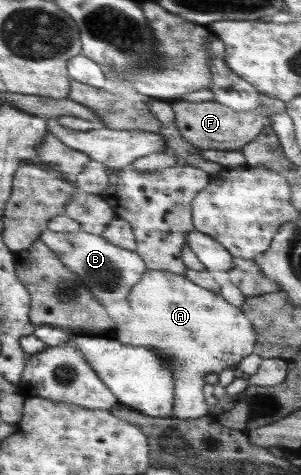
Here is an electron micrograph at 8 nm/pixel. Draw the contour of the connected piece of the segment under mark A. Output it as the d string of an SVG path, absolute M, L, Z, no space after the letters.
M148 269L128 293L128 303L130 303L132 314L130 314L130 318L126 318L126 322L116 325L118 335L113 336L127 346L152 346L166 360L170 360L168 364L172 366L175 382L173 407L176 410L171 417L198 419L209 415L209 407L206 405L202 392L206 385L204 374L236 367L242 359L253 353L254 346L257 345L254 325L244 315L241 307L234 307L234 304L228 303L220 295L220 292L208 291L208 289L192 283L184 275L172 273L172 271Z

